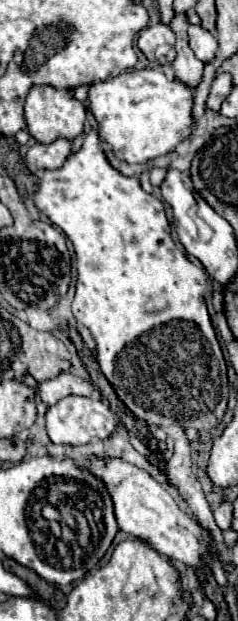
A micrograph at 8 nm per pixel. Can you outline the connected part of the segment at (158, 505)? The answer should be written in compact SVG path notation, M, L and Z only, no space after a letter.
M89 455L85 463L81 463L81 467L105 483L113 499L115 517L121 531L141 539L161 555L167 555L169 559L183 561L191 567L203 567L203 555L209 553L209 549L207 541L201 535L201 527L177 505L165 483L151 477L145 469L139 469L119 457Z

